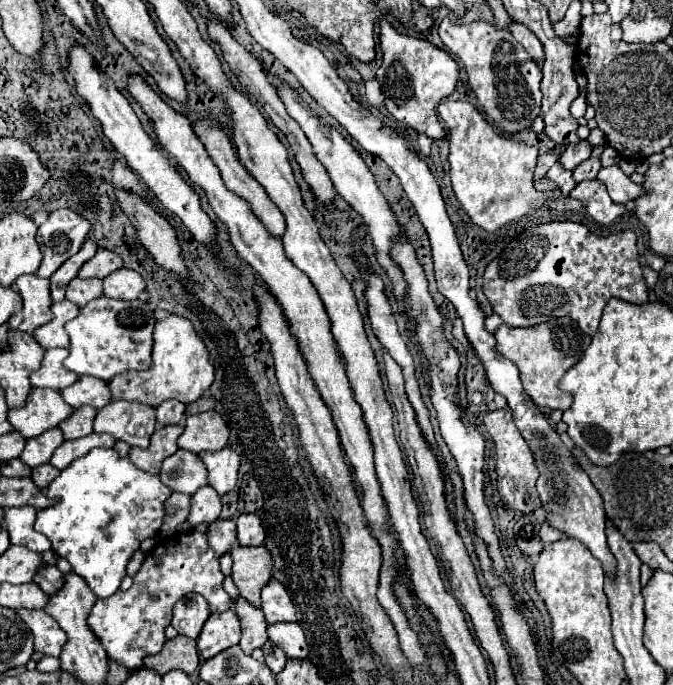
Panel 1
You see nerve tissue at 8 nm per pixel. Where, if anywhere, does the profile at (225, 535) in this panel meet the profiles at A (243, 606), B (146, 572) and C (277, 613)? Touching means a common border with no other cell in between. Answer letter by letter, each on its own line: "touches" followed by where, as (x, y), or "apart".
A: apart
B: touches (211, 547)
C: apart

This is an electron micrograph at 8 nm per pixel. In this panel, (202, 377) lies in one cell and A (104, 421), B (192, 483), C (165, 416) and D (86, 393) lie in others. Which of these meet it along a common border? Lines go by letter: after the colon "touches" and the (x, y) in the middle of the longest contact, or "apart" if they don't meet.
A: touches (135, 400)
B: apart
C: touches (174, 399)
D: touches (109, 390)

